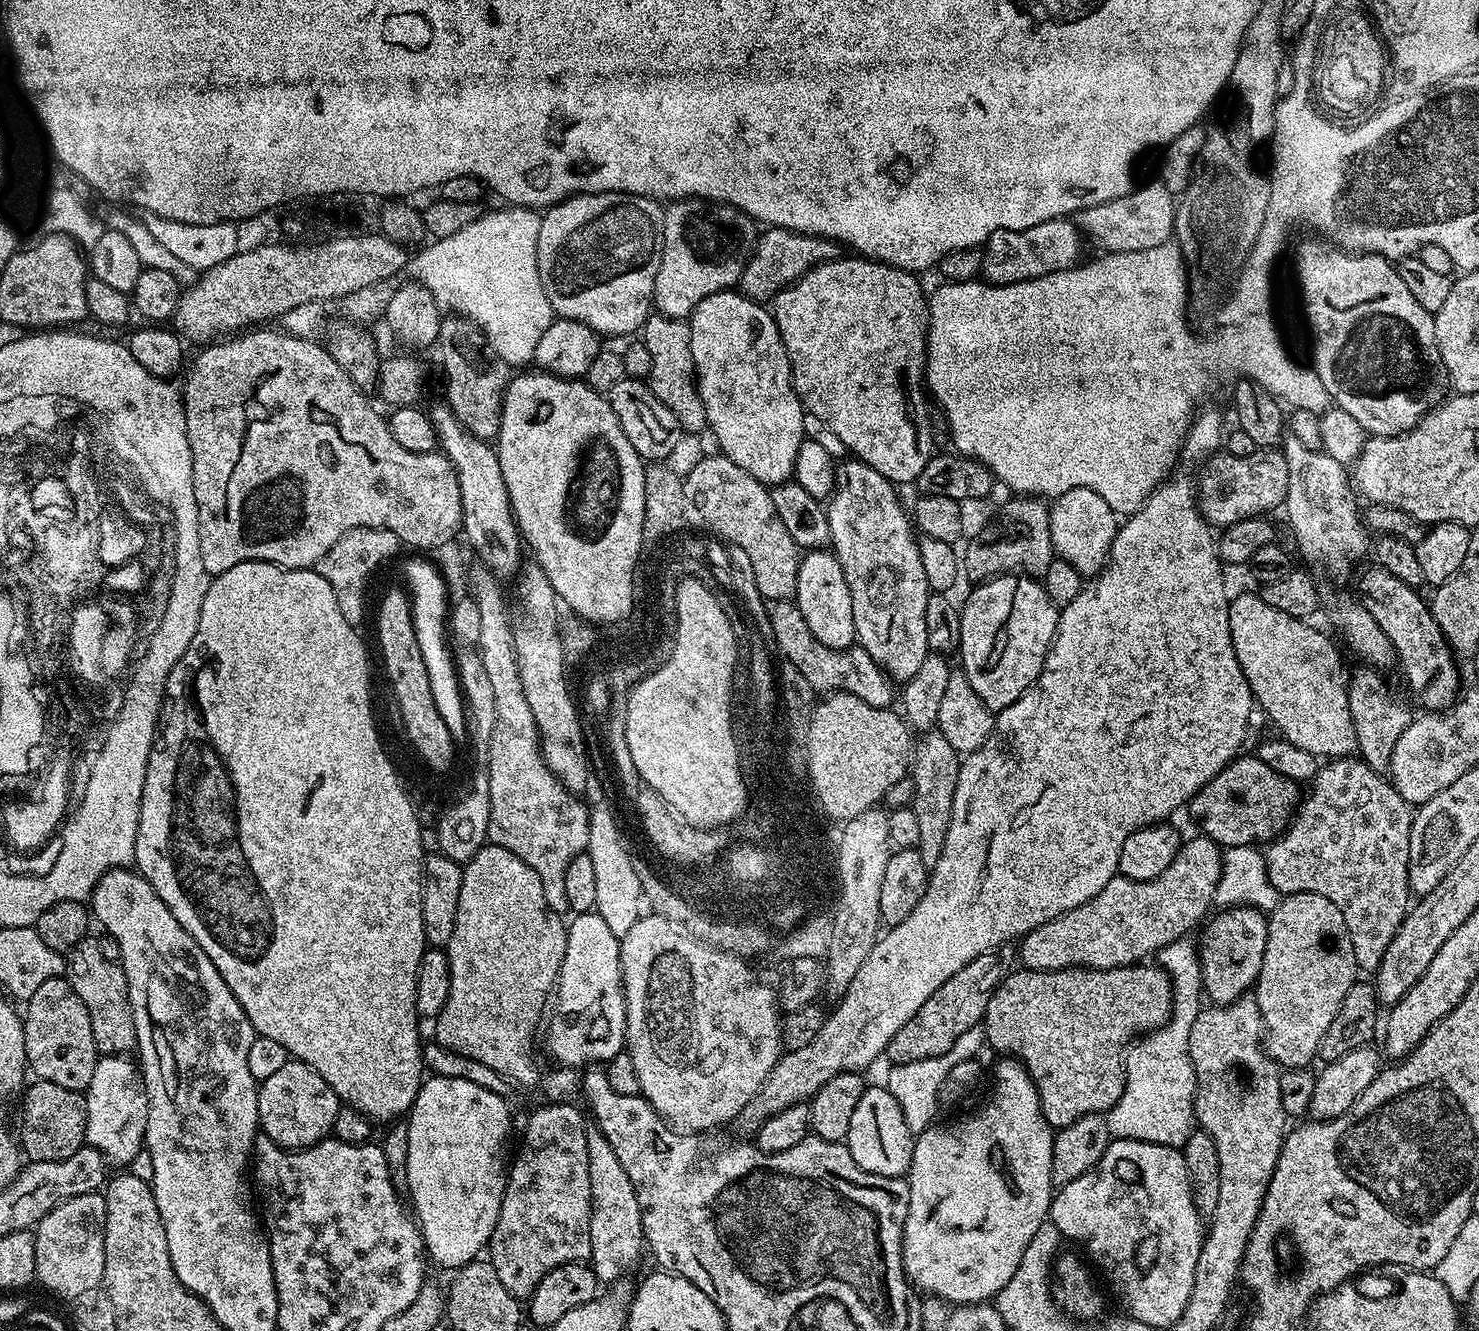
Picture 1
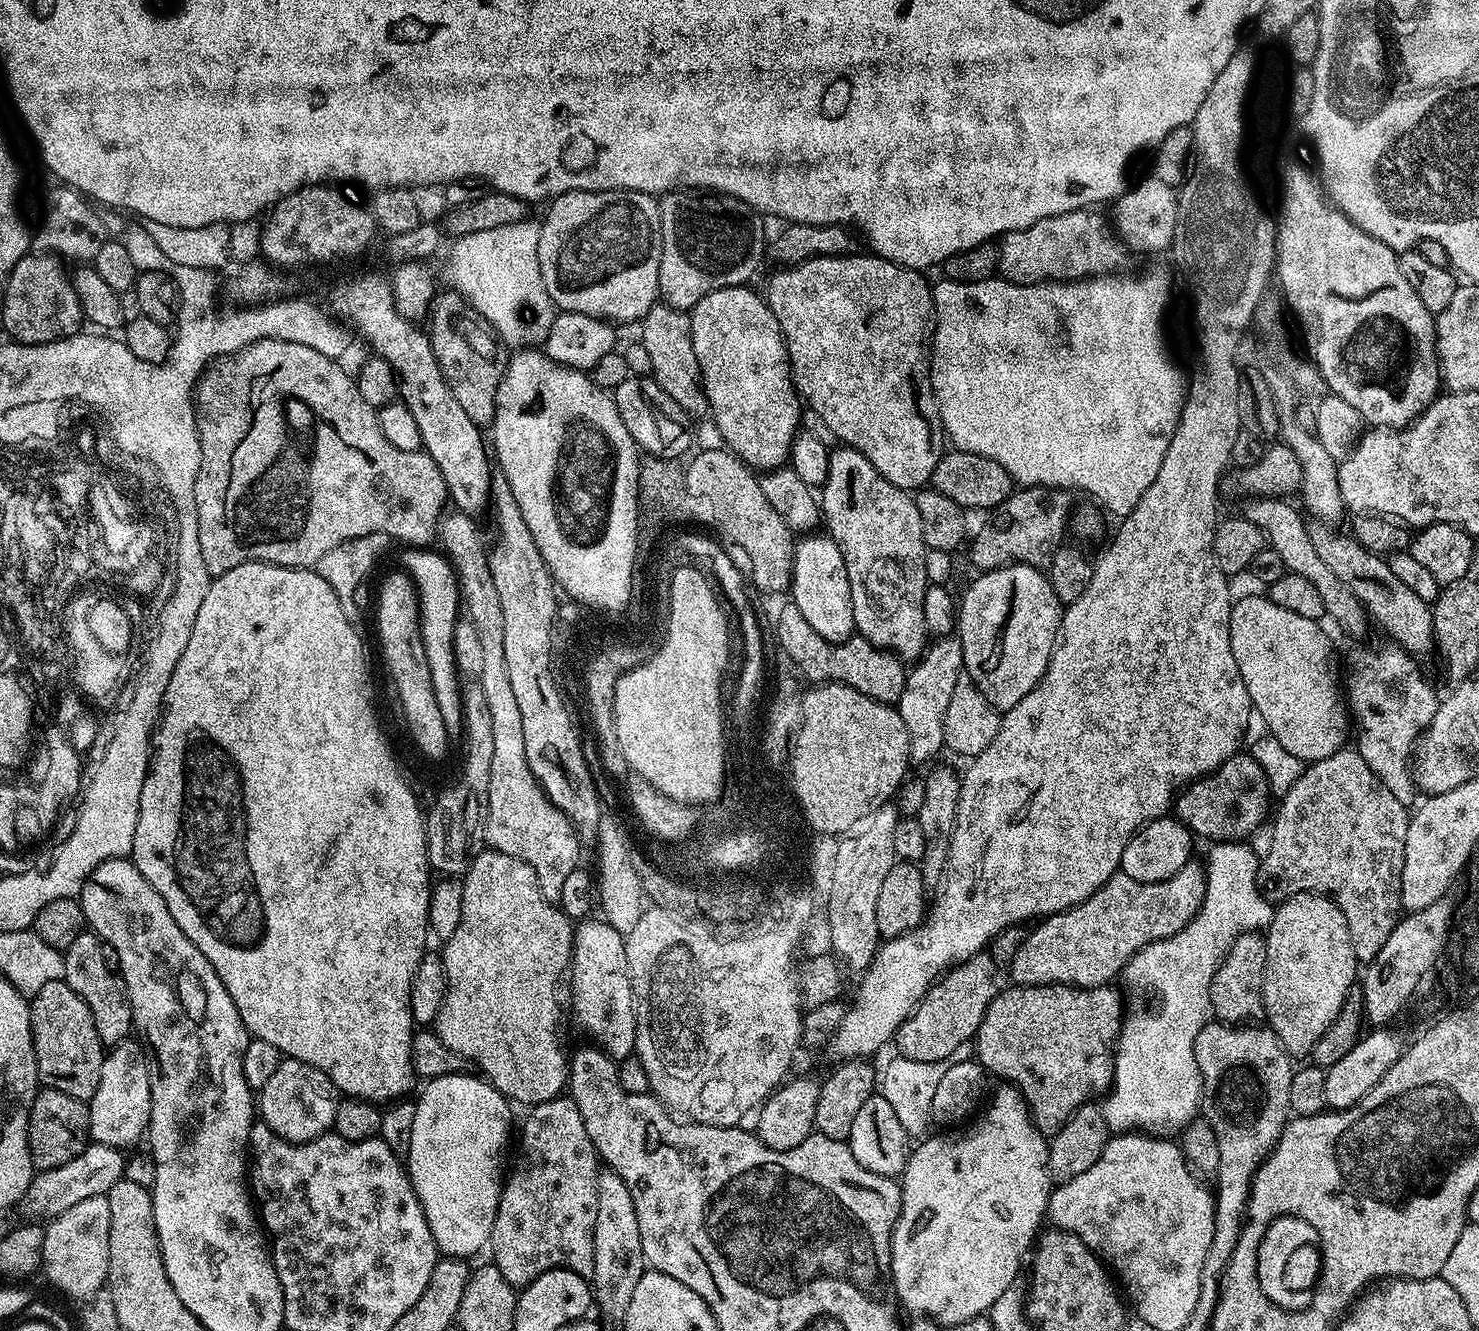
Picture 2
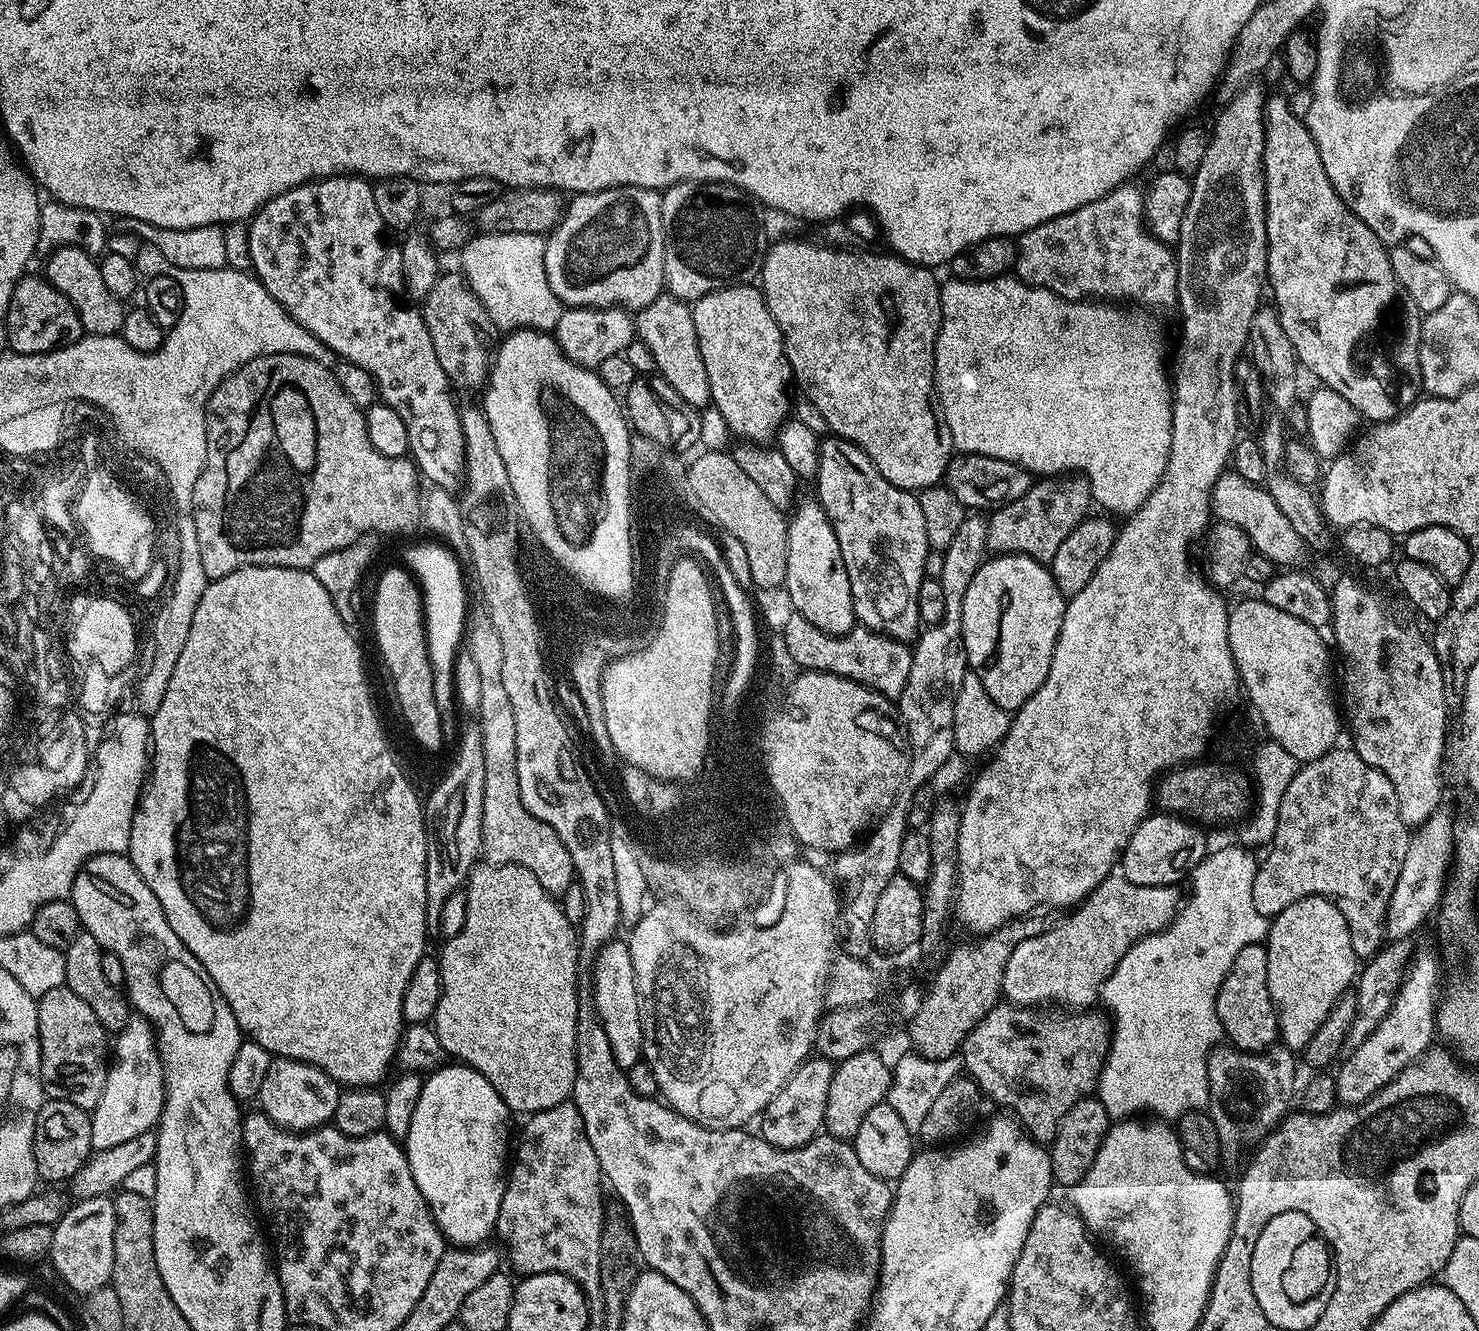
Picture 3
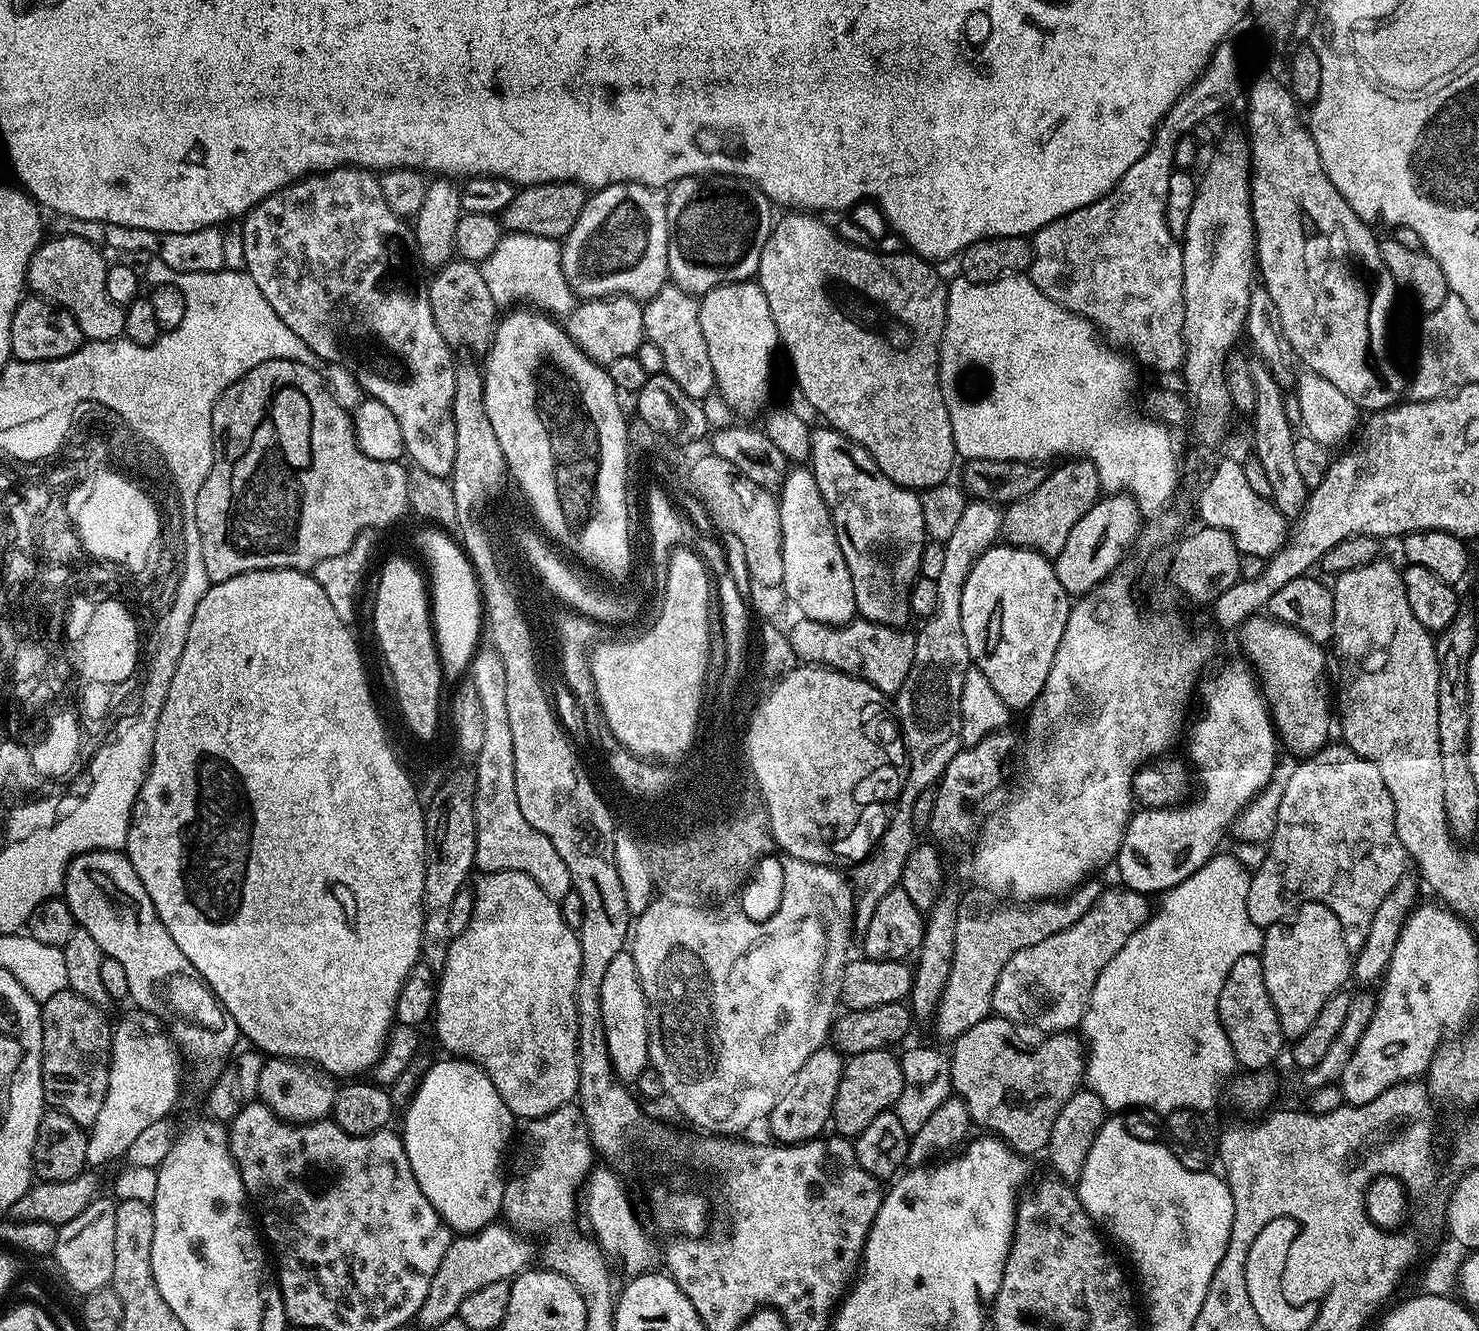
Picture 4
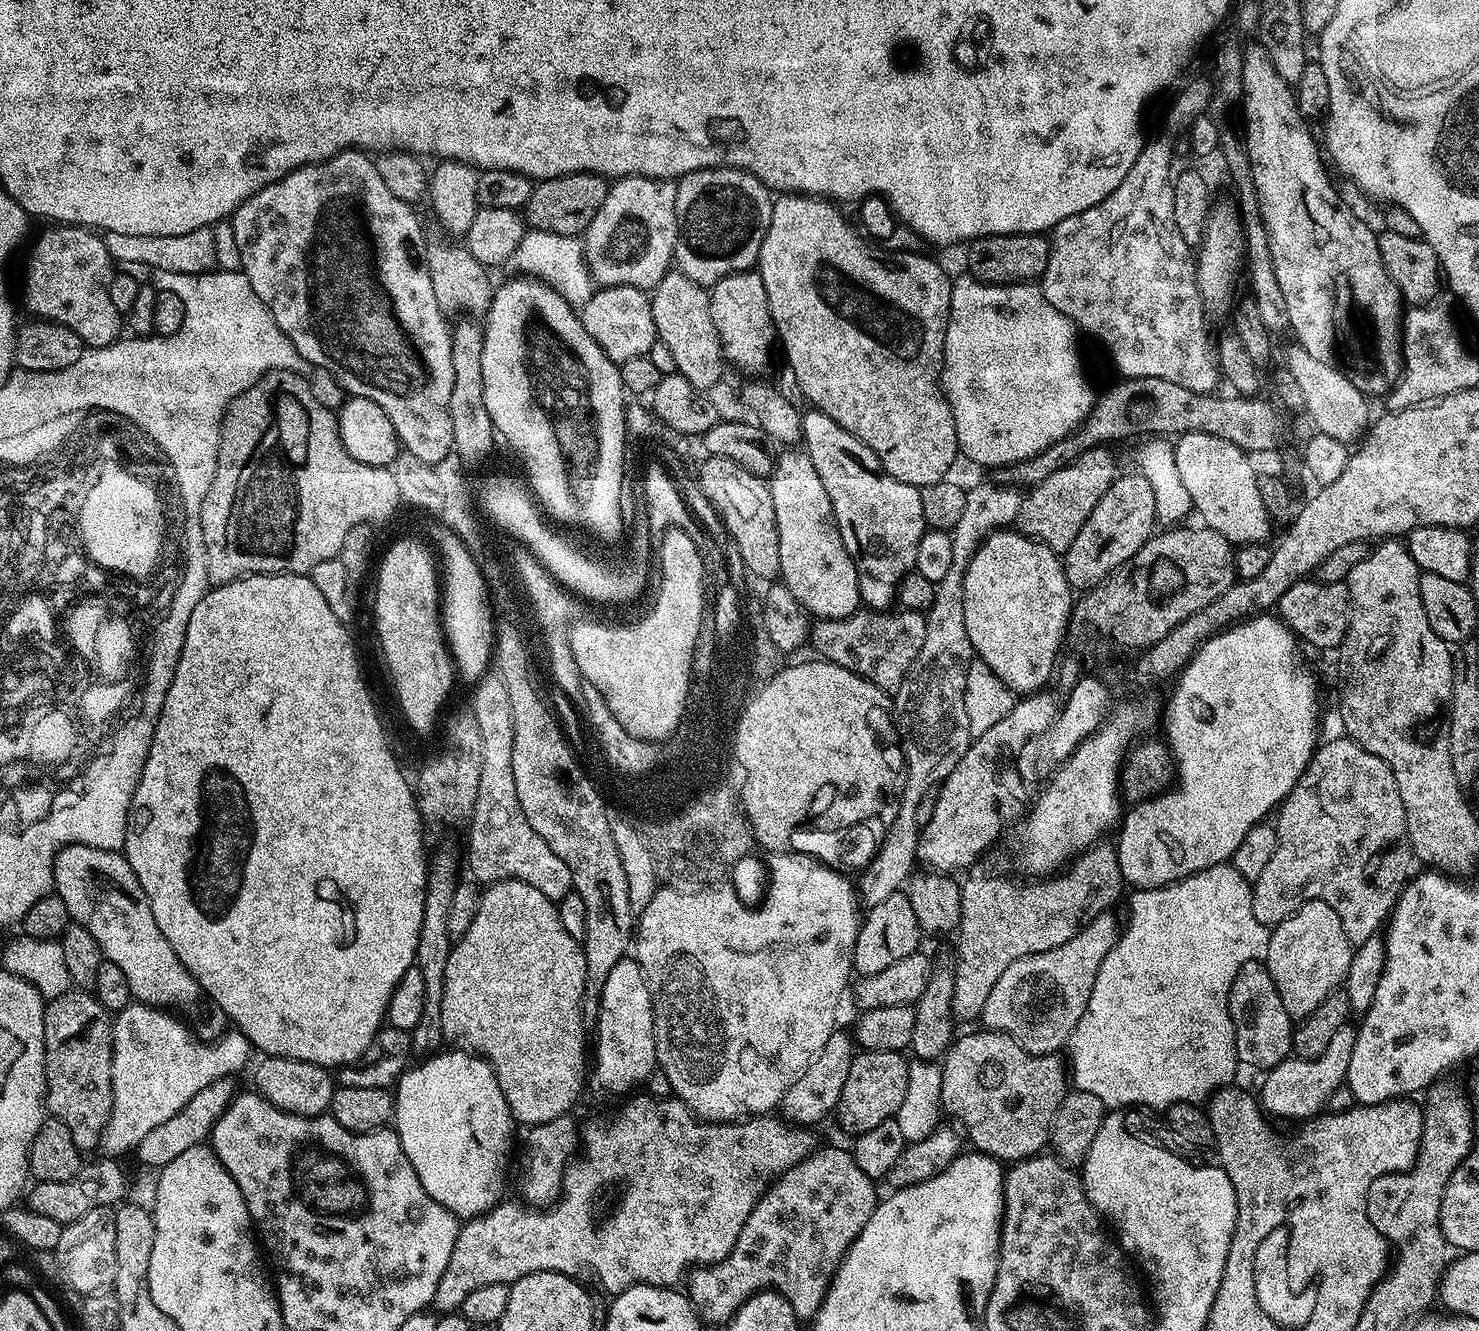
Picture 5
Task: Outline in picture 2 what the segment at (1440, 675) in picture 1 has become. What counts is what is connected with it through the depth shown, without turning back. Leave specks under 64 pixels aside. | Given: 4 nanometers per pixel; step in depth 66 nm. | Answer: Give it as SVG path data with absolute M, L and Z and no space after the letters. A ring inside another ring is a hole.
M1312 520L1308 524L1310 542L1318 553L1318 558L1350 586L1362 603L1371 619L1376 620L1384 627L1385 632L1400 647L1413 654L1420 652L1432 652L1434 641L1434 626L1432 625L1432 604L1427 600L1418 598L1414 590L1409 590L1401 580L1390 570L1387 559L1383 555L1366 550L1357 542L1356 537L1351 534L1336 532L1333 525L1324 523L1323 520Z

